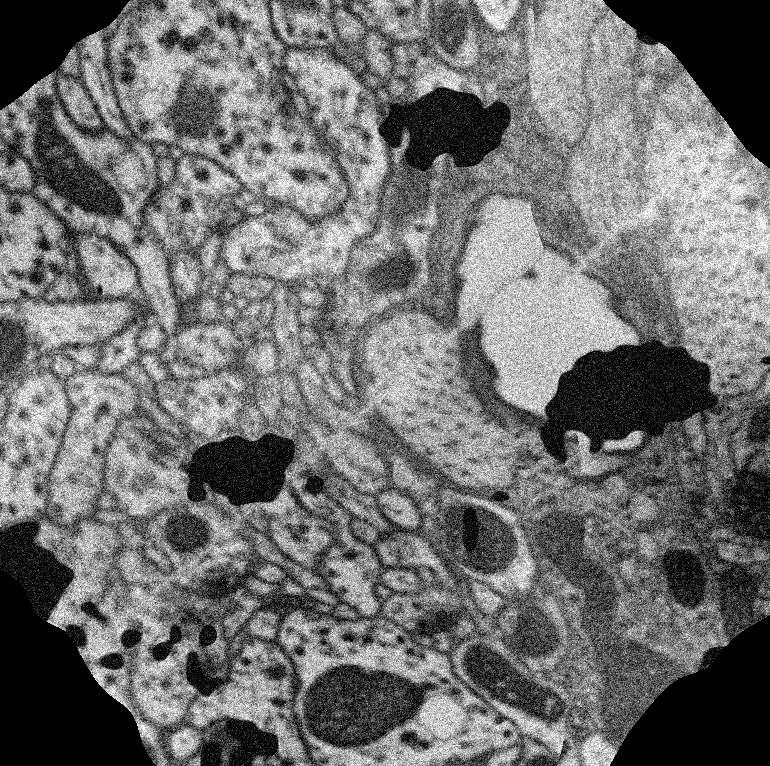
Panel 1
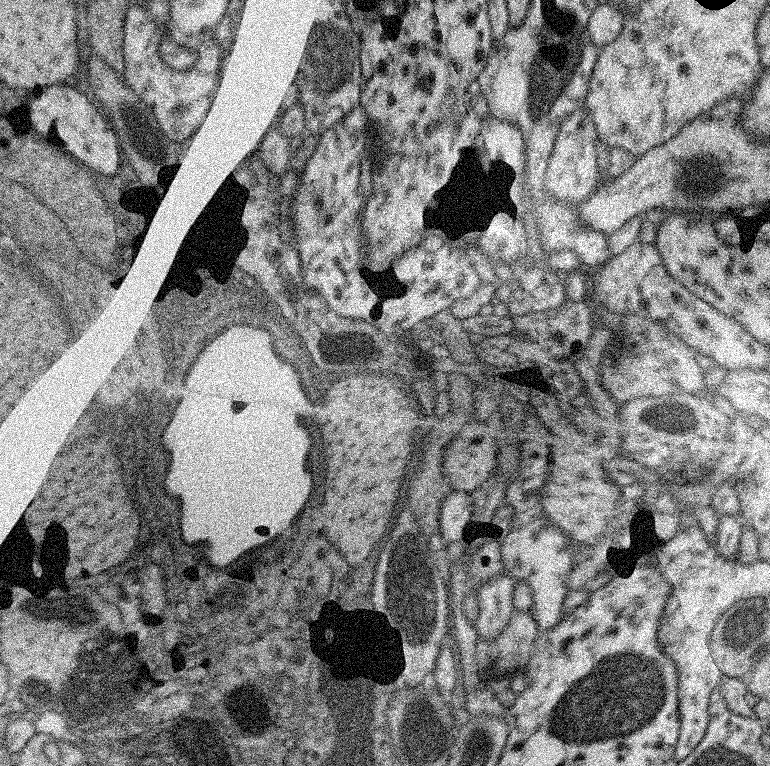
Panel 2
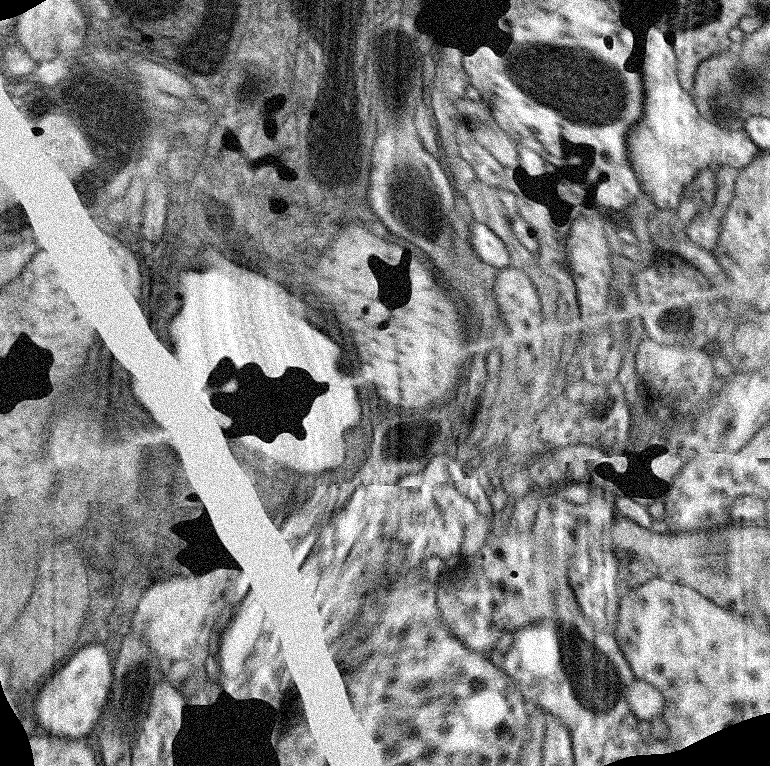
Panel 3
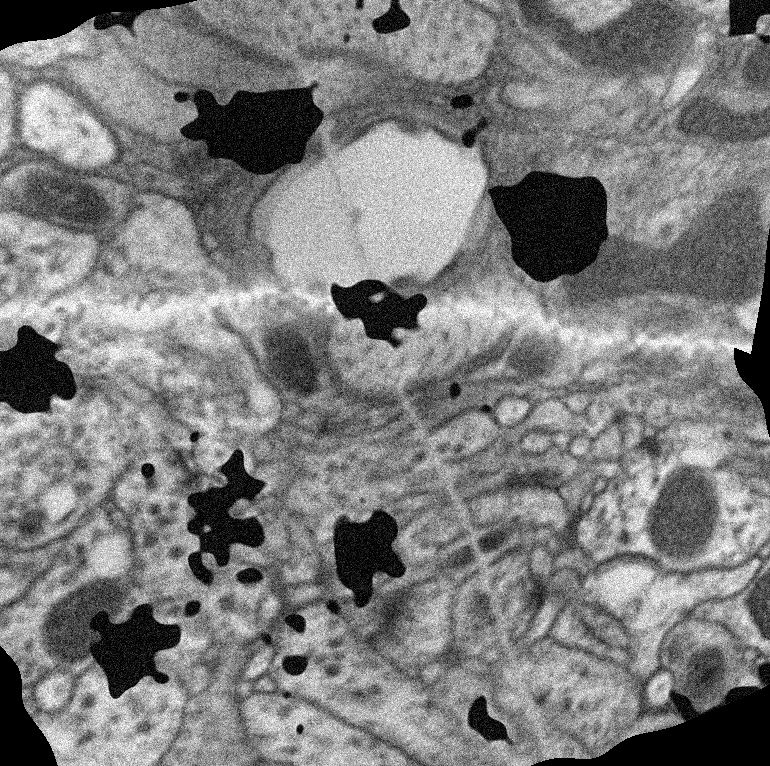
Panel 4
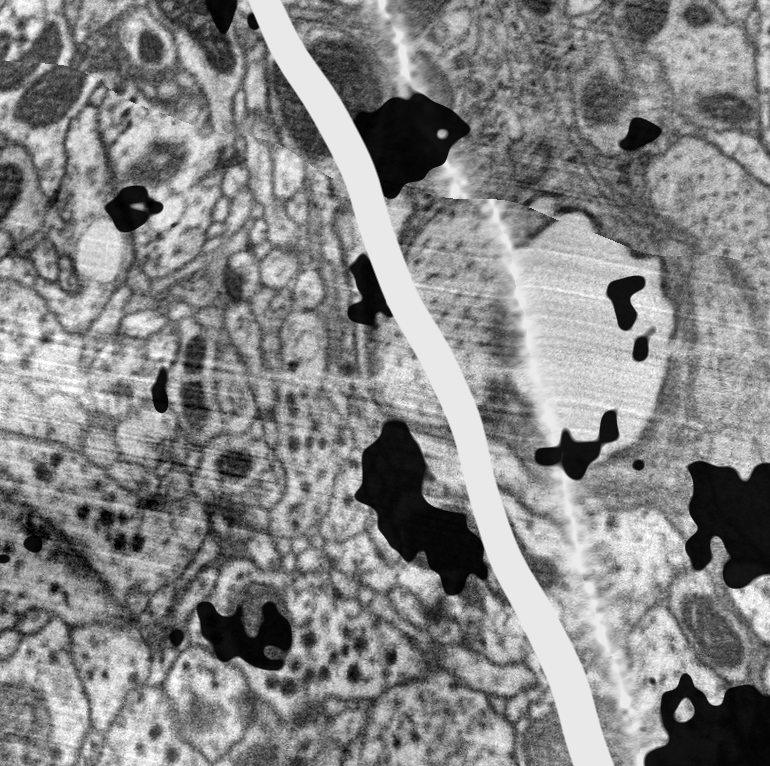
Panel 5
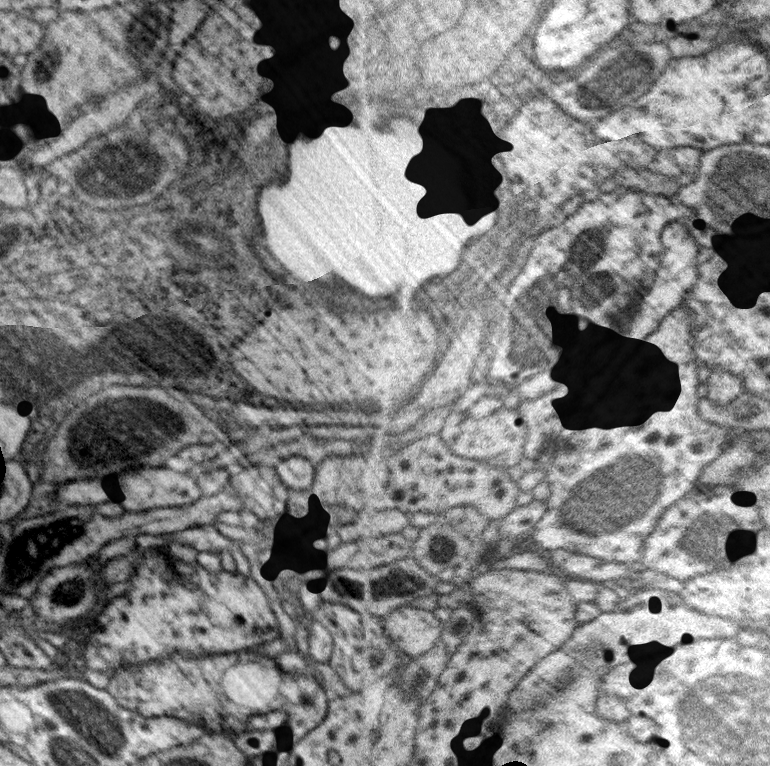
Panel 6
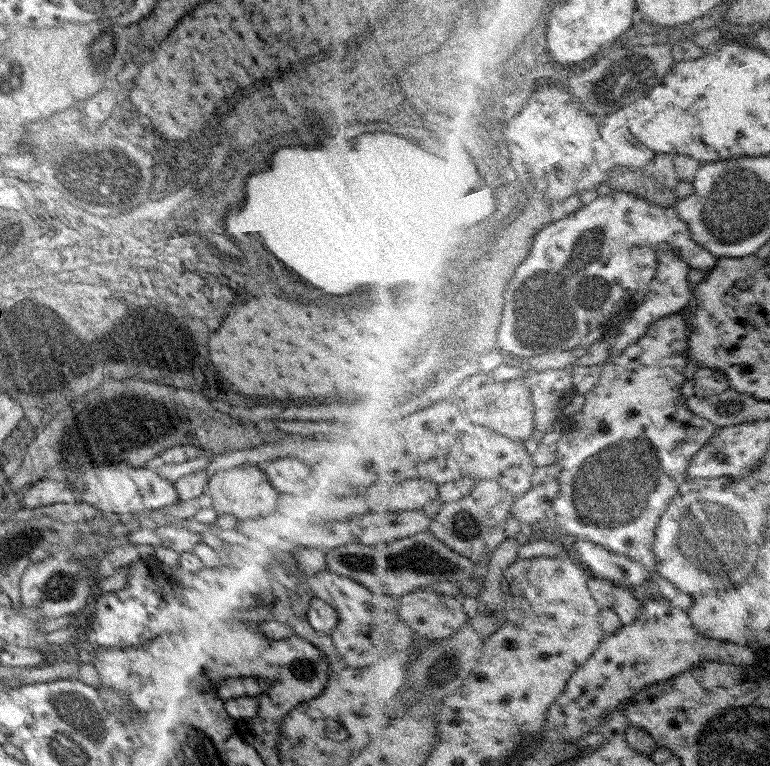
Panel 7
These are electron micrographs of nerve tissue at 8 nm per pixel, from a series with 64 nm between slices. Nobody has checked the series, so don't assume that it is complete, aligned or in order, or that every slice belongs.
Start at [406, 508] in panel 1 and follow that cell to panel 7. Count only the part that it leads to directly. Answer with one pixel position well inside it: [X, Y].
[290, 476]

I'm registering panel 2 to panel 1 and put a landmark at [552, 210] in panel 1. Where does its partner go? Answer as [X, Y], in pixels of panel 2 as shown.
[179, 331]

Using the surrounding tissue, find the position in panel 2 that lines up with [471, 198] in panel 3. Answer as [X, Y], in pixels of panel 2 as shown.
[458, 570]

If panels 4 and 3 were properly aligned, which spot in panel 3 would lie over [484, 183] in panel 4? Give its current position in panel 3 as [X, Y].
[223, 277]

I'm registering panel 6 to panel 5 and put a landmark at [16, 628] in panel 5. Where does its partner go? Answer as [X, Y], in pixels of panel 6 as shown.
[620, 719]

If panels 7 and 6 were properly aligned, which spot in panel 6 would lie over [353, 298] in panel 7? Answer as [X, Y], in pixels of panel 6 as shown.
[382, 299]

